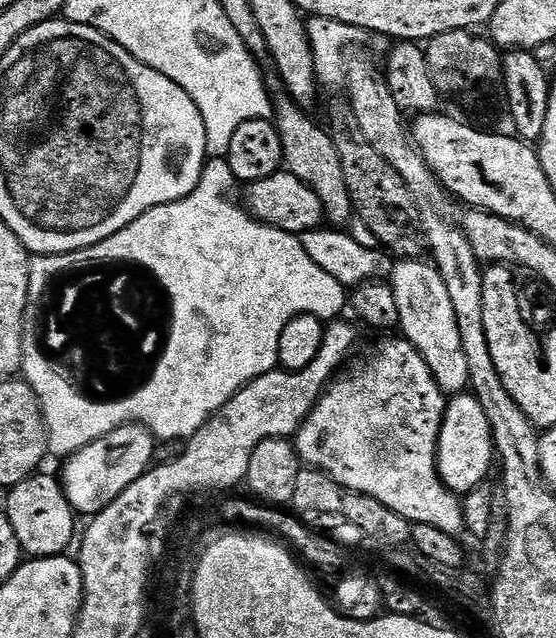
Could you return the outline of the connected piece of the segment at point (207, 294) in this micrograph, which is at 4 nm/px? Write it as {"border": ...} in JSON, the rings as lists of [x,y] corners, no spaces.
{"border":[[[211,158],[204,165],[203,175],[197,184],[197,188],[193,192],[189,192],[187,196],[170,202],[169,204],[161,204],[154,206],[152,210],[147,210],[137,220],[133,220],[125,228],[121,228],[113,236],[109,236],[105,240],[101,240],[95,246],[90,246],[84,250],[74,250],[68,254],[41,254],[32,257],[31,275],[29,276],[29,296],[27,302],[35,302],[35,298],[40,298],[40,293],[44,291],[44,285],[48,281],[48,277],[55,270],[60,270],[63,266],[70,267],[78,262],[87,262],[90,258],[139,258],[139,262],[147,262],[147,266],[155,266],[155,270],[159,270],[159,278],[163,278],[163,282],[167,282],[167,294],[175,294],[175,334],[171,334],[171,350],[167,350],[167,358],[163,358],[163,366],[159,366],[159,374],[155,374],[155,382],[151,382],[151,386],[147,386],[147,390],[143,390],[143,394],[139,394],[139,398],[135,396],[110,396],[93,398],[83,394],[77,390],[74,384],[62,374],[64,374],[52,360],[44,354],[43,349],[38,340],[31,340],[31,307],[26,306],[26,318],[23,321],[23,369],[21,371],[25,382],[29,383],[34,390],[39,402],[42,404],[43,419],[46,421],[48,451],[54,455],[67,458],[80,450],[81,447],[88,446],[90,442],[99,439],[101,436],[110,431],[116,430],[117,427],[130,424],[138,424],[147,427],[156,439],[171,442],[174,438],[183,438],[189,440],[191,437],[207,423],[208,418],[212,414],[219,411],[221,407],[237,391],[243,389],[247,383],[259,378],[262,374],[268,374],[270,370],[279,366],[279,345],[281,344],[281,332],[285,332],[285,324],[298,314],[312,314],[324,320],[335,320],[340,317],[339,314],[345,310],[345,287],[339,283],[333,276],[325,272],[320,265],[315,264],[309,253],[303,247],[302,241],[296,235],[278,230],[275,226],[267,226],[266,223],[260,222],[259,219],[251,217],[250,213],[242,205],[239,206],[231,199],[231,193],[237,187],[237,180],[233,176],[233,172],[229,168],[226,158]]]}

